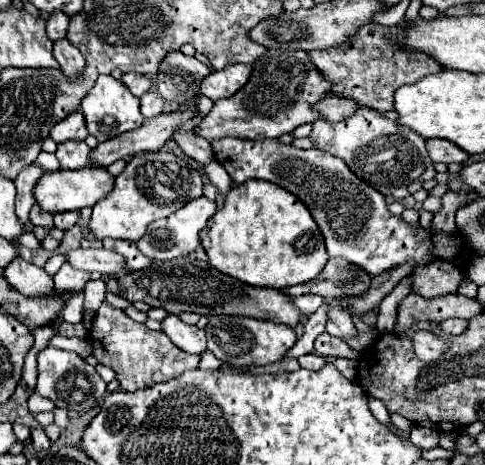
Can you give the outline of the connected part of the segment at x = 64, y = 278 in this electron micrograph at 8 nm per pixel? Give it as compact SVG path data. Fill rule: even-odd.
M64 262L62 268L54 276L54 288L58 292L80 292L88 280L90 280L88 272L74 270L70 262Z

